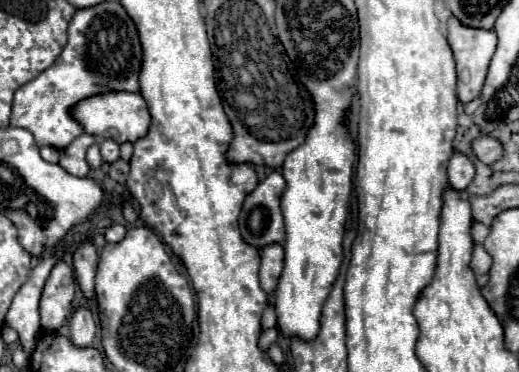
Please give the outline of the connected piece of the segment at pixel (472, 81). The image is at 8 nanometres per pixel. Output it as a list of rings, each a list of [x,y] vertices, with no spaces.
[[[451,16],[447,40],[453,50],[455,64],[457,64],[457,96],[463,104],[467,104],[481,94],[483,82],[487,78],[489,62],[491,62],[495,48],[497,48],[497,34],[493,30],[485,30],[485,28],[471,28],[471,26],[459,22],[455,16]]]

